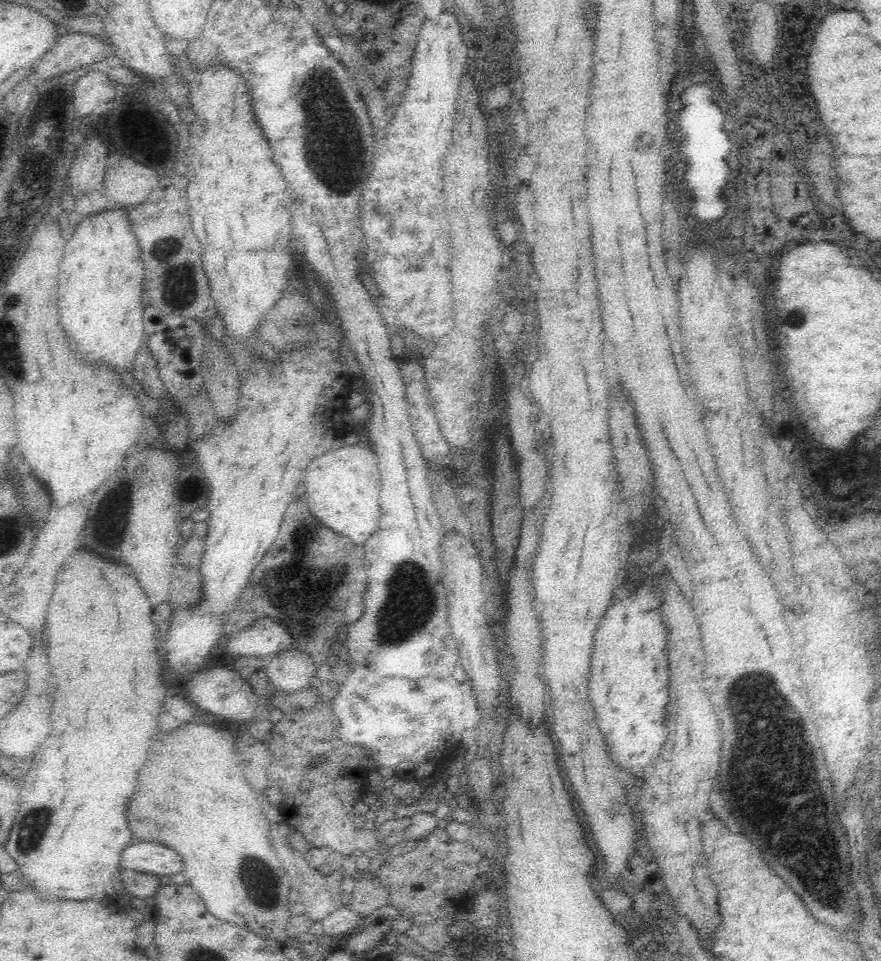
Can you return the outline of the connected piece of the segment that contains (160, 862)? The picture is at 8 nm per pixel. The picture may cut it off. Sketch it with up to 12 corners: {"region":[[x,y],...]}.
{"region":[[136,842],[122,850],[120,868],[168,876],[182,870],[174,850]]}

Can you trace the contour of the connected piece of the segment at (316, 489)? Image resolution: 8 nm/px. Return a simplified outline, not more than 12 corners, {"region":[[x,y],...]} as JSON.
{"region":[[372,447],[330,450],[308,466],[312,517],[356,545],[378,530]]}

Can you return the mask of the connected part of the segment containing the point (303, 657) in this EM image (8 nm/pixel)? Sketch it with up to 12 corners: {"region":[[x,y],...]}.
{"region":[[292,649],[270,656],[271,691],[292,693],[314,682],[308,653]]}

